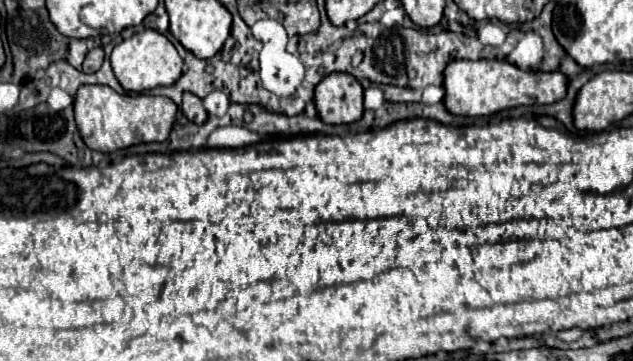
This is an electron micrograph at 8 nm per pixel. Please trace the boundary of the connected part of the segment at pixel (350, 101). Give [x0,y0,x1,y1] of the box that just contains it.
[314,74,364,124]

